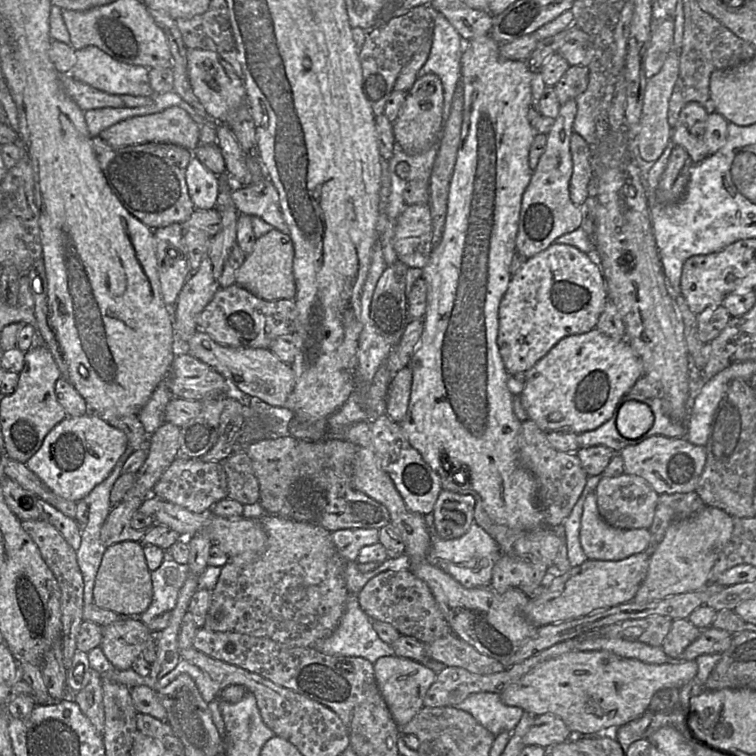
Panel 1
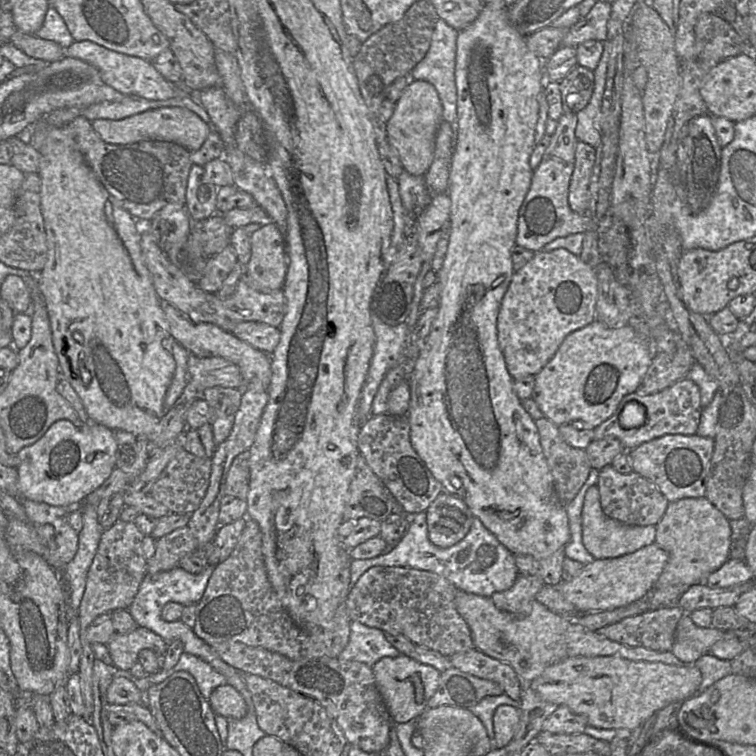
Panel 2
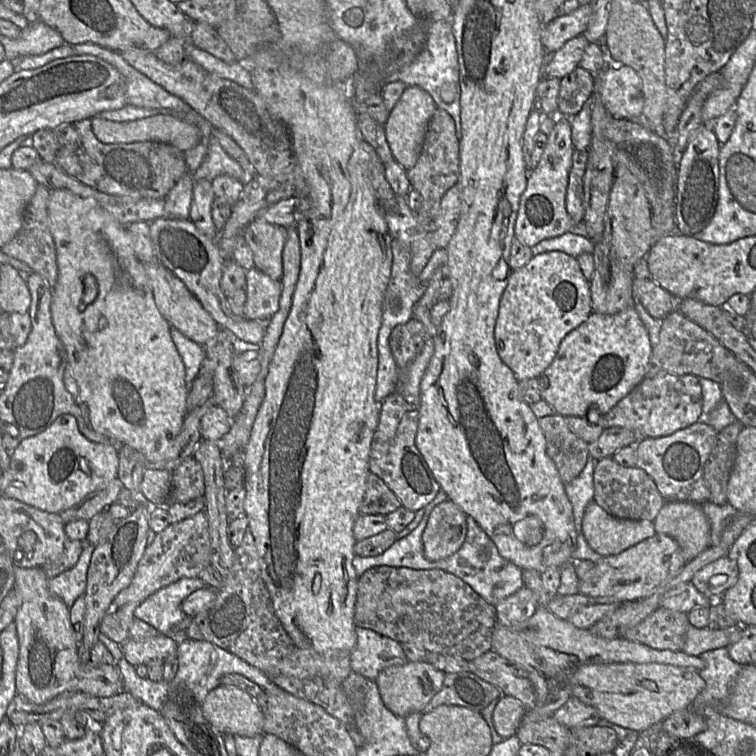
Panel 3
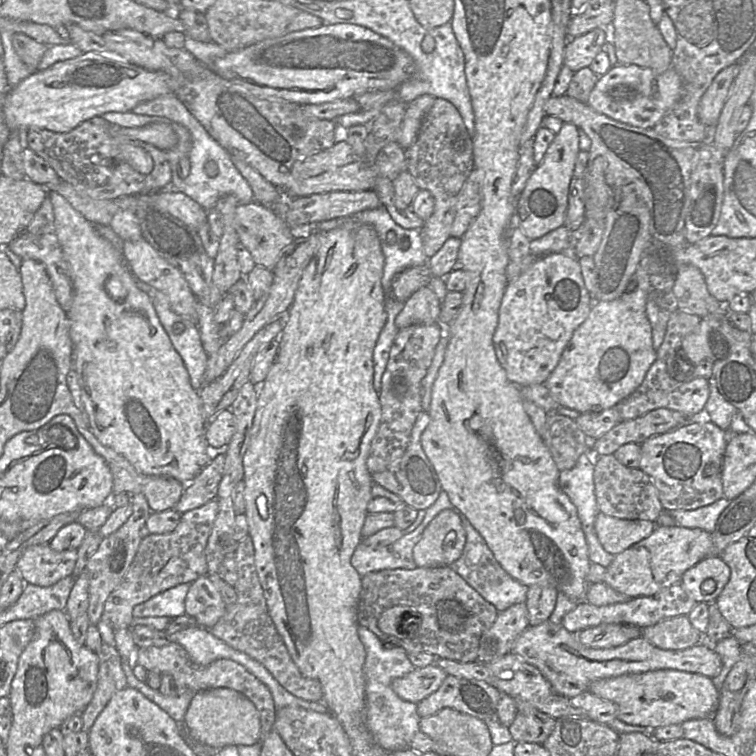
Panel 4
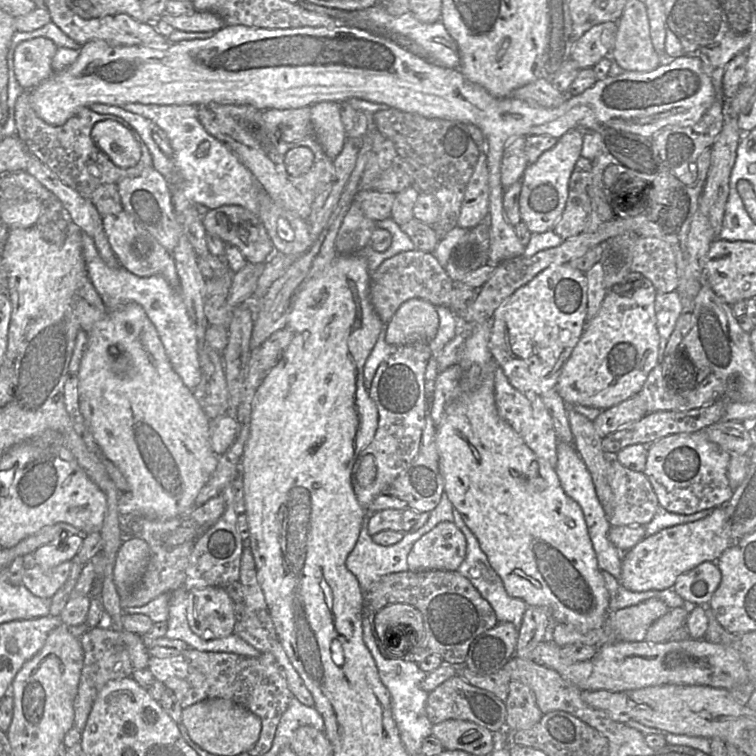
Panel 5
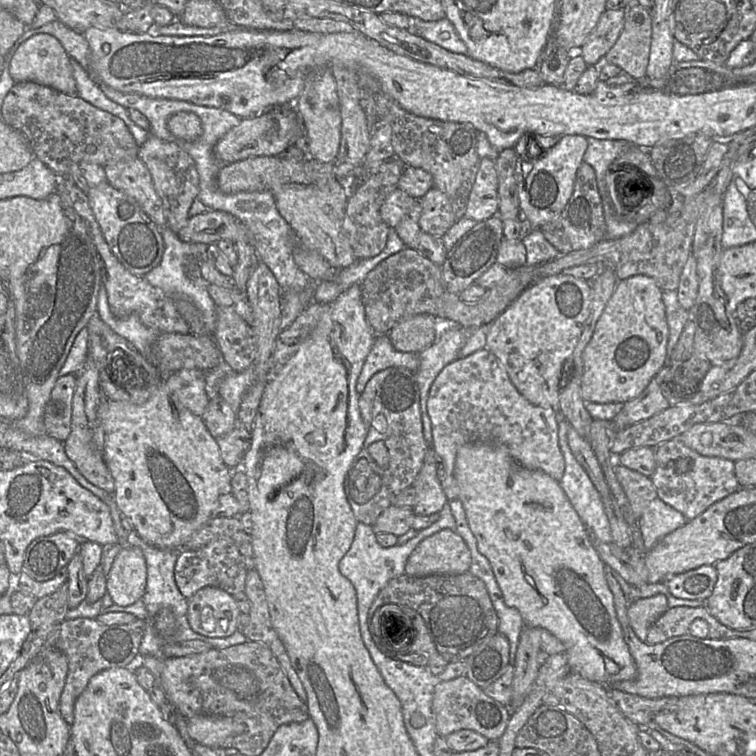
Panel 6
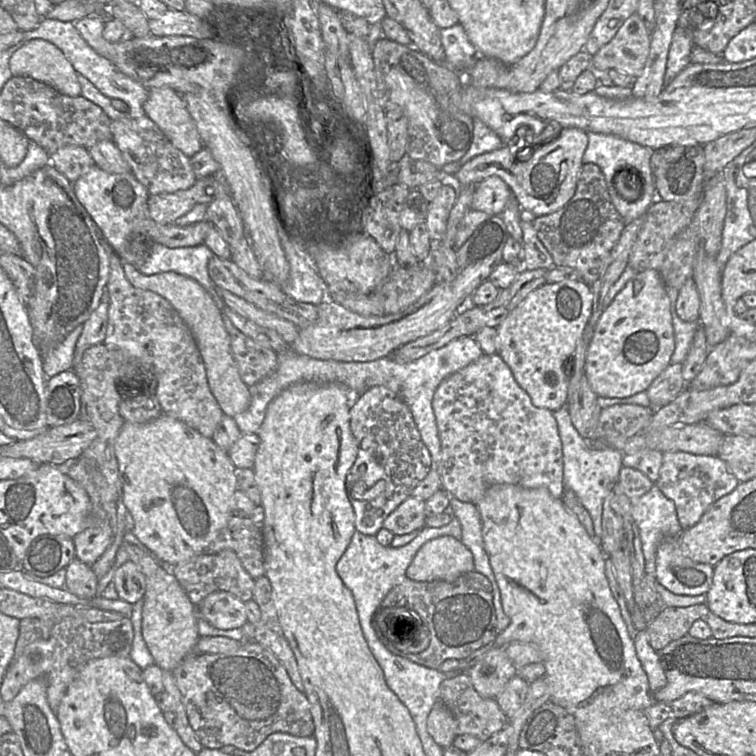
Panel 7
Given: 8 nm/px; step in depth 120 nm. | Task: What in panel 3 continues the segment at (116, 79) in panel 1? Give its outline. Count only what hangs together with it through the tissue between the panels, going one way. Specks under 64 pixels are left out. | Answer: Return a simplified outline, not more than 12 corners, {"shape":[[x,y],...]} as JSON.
{"shape":[[87,42],[76,55],[114,66],[132,106],[193,111],[132,67],[118,51]]}

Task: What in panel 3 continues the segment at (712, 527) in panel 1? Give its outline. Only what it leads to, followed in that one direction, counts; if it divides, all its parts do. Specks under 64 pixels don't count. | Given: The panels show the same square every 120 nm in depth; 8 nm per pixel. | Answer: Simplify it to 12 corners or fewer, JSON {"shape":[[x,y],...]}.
{"shape":[[665,502],[653,523],[686,562],[711,546],[701,504]]}

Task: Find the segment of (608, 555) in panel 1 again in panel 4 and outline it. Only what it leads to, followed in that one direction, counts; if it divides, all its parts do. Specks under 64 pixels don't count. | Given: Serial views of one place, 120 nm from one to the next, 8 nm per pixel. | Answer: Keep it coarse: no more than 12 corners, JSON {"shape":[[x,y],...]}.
{"shape":[[599,512],[594,530],[617,555],[649,537],[656,522]]}

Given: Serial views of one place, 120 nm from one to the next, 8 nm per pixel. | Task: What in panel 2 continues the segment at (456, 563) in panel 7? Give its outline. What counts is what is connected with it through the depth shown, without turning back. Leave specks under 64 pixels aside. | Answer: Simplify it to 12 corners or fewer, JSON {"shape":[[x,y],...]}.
{"shape":[[441,492],[426,510],[428,538],[448,548],[468,533],[463,498]]}

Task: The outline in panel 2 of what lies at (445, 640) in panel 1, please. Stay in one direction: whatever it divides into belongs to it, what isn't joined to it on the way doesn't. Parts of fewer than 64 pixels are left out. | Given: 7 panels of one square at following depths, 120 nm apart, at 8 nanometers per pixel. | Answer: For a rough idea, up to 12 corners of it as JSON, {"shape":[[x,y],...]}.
{"shape":[[476,648],[449,658],[454,668],[496,682],[520,701],[520,683],[508,664]]}

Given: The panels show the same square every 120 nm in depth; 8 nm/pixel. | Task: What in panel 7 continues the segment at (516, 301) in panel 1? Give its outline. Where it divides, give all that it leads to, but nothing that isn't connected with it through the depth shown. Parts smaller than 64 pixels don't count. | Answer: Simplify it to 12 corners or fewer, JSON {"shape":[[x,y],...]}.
{"shape":[[582,280],[545,283],[496,327],[532,404],[566,406],[592,315]]}

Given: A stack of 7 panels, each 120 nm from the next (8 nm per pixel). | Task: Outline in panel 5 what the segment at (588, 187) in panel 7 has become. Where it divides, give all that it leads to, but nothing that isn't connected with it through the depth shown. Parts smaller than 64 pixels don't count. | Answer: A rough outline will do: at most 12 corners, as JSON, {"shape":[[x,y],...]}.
{"shape":[[580,157],[566,205],[553,231],[563,240],[581,233],[591,212],[592,165]]}

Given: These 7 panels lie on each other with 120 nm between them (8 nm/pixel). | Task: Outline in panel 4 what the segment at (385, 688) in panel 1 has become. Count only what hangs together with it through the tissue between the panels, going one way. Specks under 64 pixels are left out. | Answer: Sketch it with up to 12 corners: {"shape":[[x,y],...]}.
{"shape":[[440,667],[415,668],[391,686],[401,699],[418,704],[447,676]]}

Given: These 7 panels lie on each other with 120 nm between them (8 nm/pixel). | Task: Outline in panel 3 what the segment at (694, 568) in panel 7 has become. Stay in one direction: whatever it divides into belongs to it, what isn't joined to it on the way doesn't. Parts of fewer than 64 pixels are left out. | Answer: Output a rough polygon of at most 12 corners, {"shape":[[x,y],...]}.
{"shape":[[723,556],[691,583],[712,604],[737,582],[737,564]]}

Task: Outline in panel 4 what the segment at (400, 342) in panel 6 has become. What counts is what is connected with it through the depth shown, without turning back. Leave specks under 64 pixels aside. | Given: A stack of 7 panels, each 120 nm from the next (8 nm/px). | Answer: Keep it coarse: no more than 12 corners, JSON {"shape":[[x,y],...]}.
{"shape":[[422,287],[405,301],[395,325],[435,324],[440,305]]}

